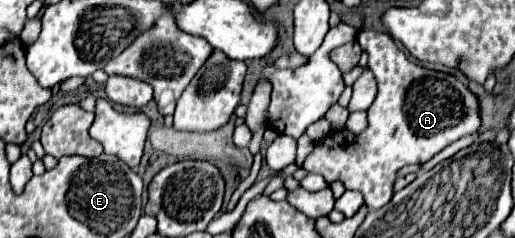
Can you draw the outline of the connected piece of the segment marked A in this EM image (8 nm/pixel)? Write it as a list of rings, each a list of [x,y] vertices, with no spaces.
[[[363,30],[357,34],[357,42],[369,54],[367,68],[375,74],[375,80],[377,80],[377,98],[373,100],[373,104],[367,110],[369,126],[361,134],[351,134],[347,130],[331,132],[325,138],[325,146],[307,156],[303,168],[325,176],[327,184],[331,184],[333,180],[341,180],[347,190],[357,190],[363,194],[369,210],[377,210],[391,200],[393,182],[395,182],[395,174],[399,168],[403,168],[407,164],[427,162],[429,158],[433,158],[437,152],[441,152],[451,142],[455,142],[463,136],[469,136],[469,134],[479,134],[483,122],[481,122],[479,98],[469,90],[465,80],[457,78],[451,72],[423,68],[423,66],[411,62],[397,48],[397,44],[391,40],[391,36],[387,32]]]

